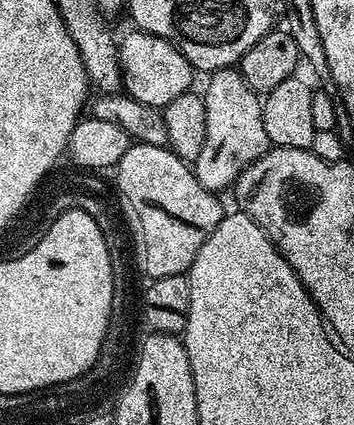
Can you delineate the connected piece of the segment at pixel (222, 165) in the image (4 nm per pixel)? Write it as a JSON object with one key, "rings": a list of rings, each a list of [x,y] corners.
{"rings":[[[239,68],[218,69],[209,77],[212,78],[208,81],[208,90],[203,90],[202,93],[206,103],[206,143],[202,143],[202,151],[198,151],[194,162],[194,172],[198,183],[202,183],[202,187],[206,187],[211,193],[219,194],[220,189],[231,190],[235,186],[242,170],[247,165],[253,165],[263,153],[268,152],[270,142],[266,135],[266,127],[262,127],[264,107],[261,94],[254,92],[246,83]]]}

